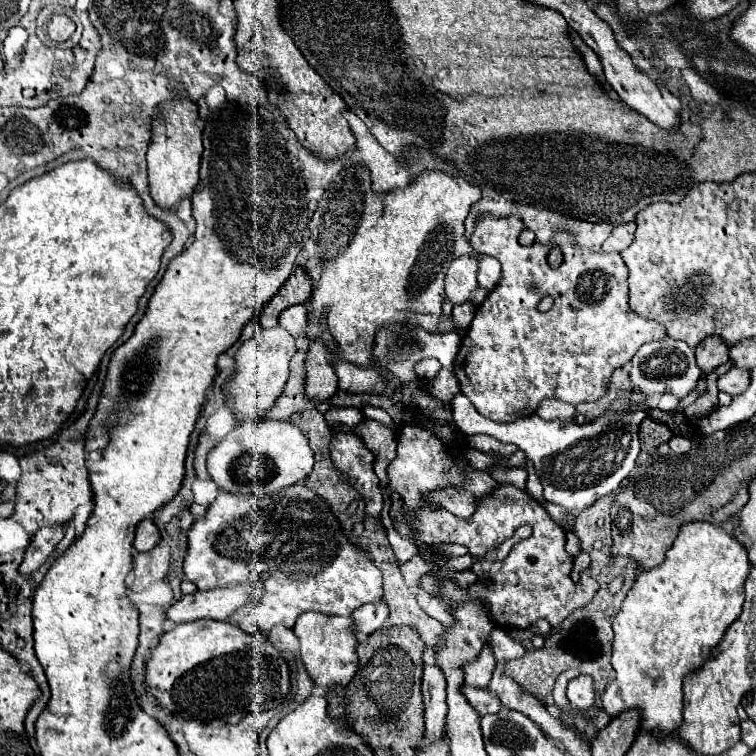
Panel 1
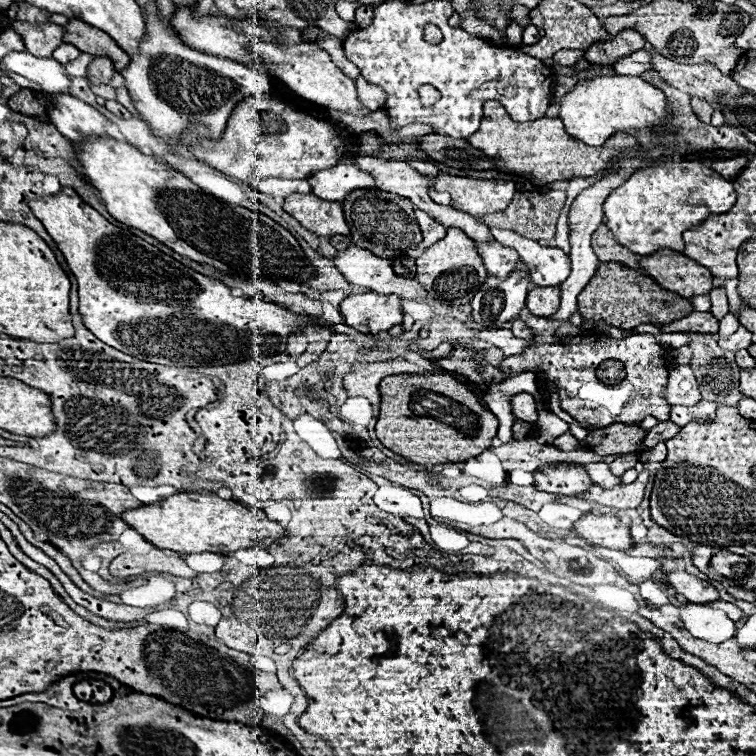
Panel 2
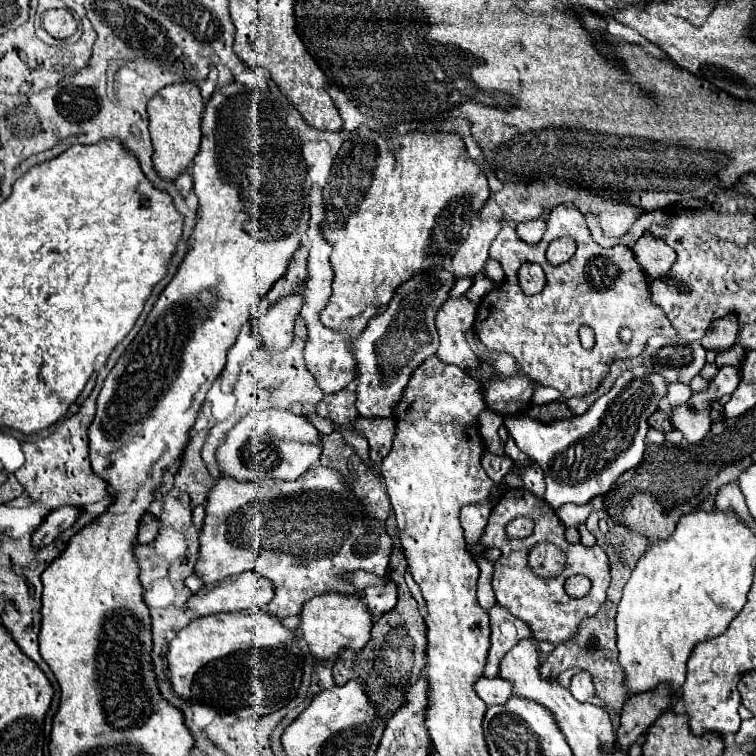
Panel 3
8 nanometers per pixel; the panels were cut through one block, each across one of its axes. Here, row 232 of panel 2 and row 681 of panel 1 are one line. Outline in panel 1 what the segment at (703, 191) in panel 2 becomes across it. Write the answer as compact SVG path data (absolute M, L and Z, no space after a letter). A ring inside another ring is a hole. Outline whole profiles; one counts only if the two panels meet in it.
M688 522L680 526L680 532L666 552L664 560L650 568L640 570L630 592L626 594L620 612L616 614L614 644L612 644L612 666L616 678L608 684L602 694L604 712L614 718L626 708L642 708L640 730L652 732L654 736L672 734L682 722L682 680L688 672L704 664L710 650L720 642L726 628L740 616L744 604L744 582L750 574L748 550L738 542L726 526L710 522Z

